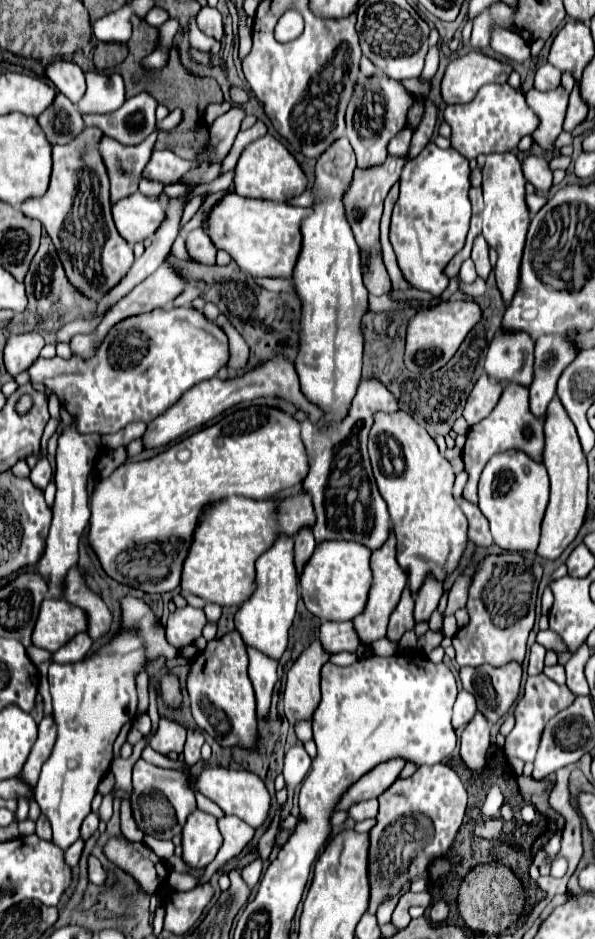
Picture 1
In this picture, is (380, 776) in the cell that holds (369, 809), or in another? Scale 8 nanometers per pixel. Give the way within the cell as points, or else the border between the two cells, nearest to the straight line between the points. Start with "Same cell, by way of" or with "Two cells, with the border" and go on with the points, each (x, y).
Two cells, with the border (347, 813), (350, 811), (350, 808), (353, 807), (354, 804), (372, 798), (378, 799)

